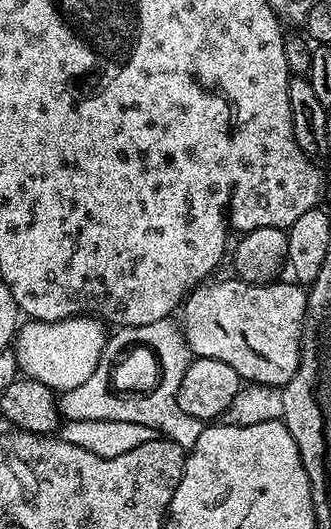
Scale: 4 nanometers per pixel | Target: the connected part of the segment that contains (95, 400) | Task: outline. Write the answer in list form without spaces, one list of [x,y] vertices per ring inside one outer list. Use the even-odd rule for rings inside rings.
[[[171,319],[153,321],[153,325],[118,328],[108,338],[101,353],[101,361],[97,361],[97,369],[93,369],[93,374],[84,383],[77,385],[77,389],[69,389],[58,396],[60,416],[73,421],[137,421],[137,425],[149,425],[160,436],[190,449],[197,437],[201,437],[205,426],[204,420],[189,417],[181,405],[177,405],[177,389],[192,358],[180,324]]]

